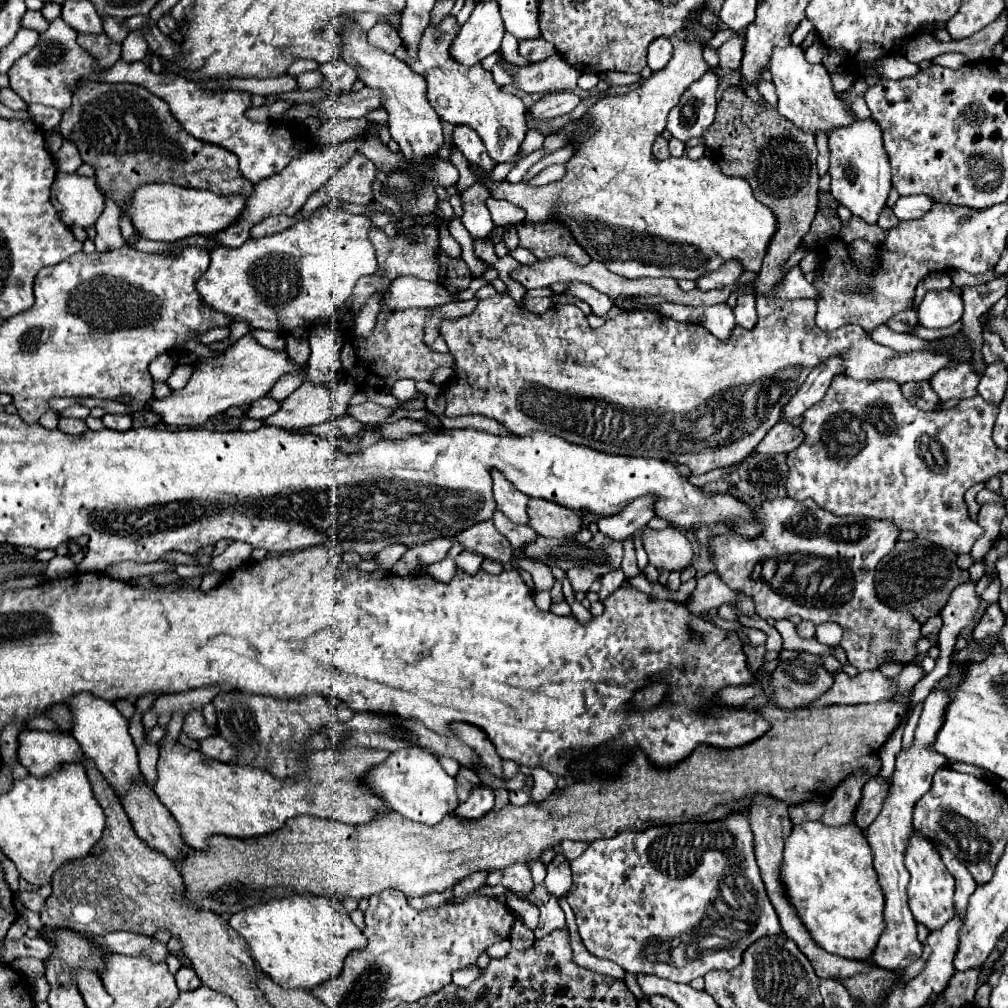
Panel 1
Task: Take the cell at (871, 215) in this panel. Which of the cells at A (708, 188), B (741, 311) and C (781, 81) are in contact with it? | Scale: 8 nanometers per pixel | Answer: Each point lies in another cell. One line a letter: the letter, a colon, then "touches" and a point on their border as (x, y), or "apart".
A: apart
B: apart
C: touches (841, 126)

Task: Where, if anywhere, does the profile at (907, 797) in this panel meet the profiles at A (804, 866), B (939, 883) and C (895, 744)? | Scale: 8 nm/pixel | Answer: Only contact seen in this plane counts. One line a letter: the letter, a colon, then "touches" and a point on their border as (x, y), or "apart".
A: touches (880, 890)
B: touches (909, 878)
C: touches (894, 763)

